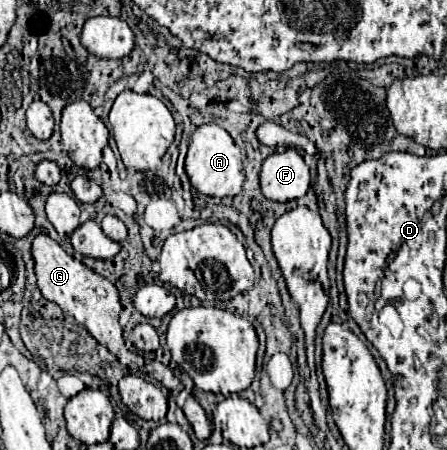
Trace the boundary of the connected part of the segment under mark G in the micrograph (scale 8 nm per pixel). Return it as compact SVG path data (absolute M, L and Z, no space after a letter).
M41 233L33 239L33 259L35 259L35 275L37 275L37 285L39 291L43 293L45 299L57 303L65 313L73 315L77 323L85 325L87 331L101 343L105 345L125 367L129 369L143 369L143 357L131 353L125 347L123 335L121 335L121 325L119 325L119 291L117 287L95 273L93 269L85 267L81 261L65 253L65 249L53 241L49 235Z

